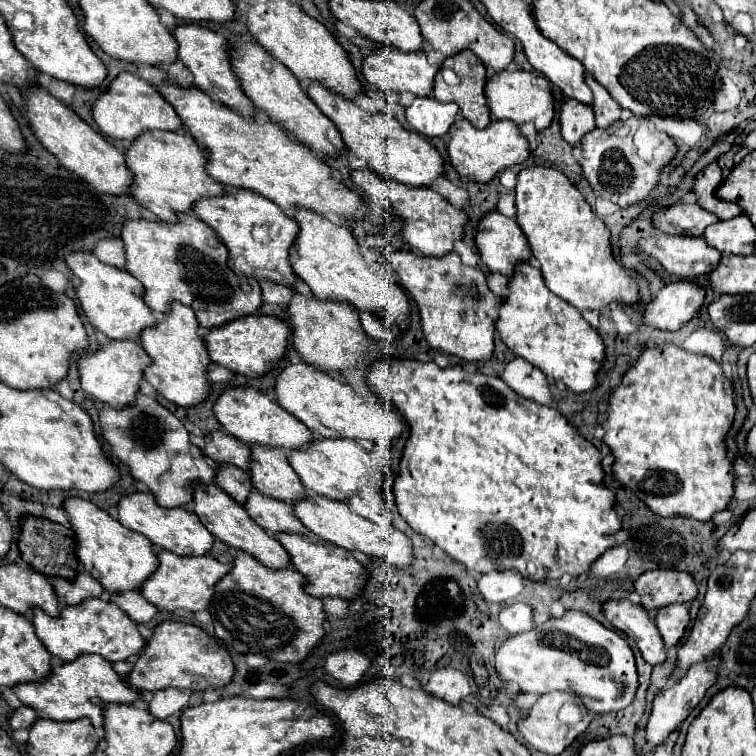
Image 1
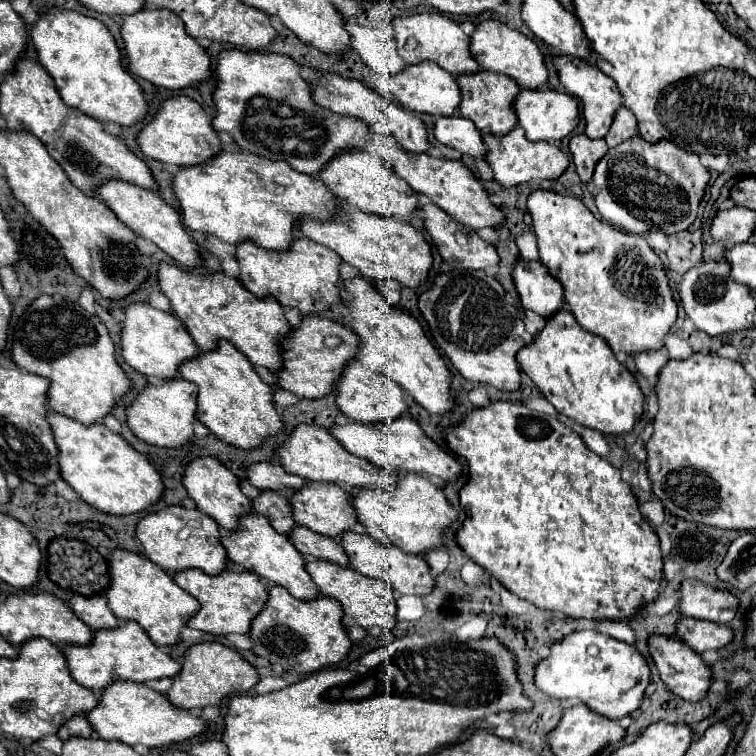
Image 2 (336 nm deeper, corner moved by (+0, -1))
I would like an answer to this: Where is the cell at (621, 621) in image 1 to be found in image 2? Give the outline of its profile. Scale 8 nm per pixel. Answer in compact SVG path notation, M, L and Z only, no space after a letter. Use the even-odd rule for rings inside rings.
M651 636L649 650L651 650L655 666L661 674L661 680L667 684L667 688L673 694L681 696L687 702L699 702L707 696L707 690L711 686L711 668L703 662L703 658L695 650L691 650L691 648L687 648L687 644L675 640L675 638L667 638L667 636Z

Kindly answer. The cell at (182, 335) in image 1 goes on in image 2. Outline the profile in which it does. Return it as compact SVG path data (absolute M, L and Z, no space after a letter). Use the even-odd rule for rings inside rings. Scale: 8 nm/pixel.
M221 340L215 350L187 360L179 376L197 384L197 420L203 422L219 440L243 448L261 448L269 436L283 430L281 414L273 404L273 390L255 372L253 364L233 344Z

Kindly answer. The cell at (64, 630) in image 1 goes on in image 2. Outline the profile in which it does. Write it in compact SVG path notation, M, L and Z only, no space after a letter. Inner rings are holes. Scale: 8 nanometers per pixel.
M125 622L115 630L97 630L89 646L67 646L65 658L71 676L77 680L77 684L89 690L105 690L109 684L119 680L145 684L149 680L173 678L181 672L181 664L157 648L135 622Z

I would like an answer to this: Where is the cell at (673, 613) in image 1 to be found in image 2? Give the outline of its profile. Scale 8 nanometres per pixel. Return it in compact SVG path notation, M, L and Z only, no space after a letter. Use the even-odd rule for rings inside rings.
M681 618L681 622L677 624L677 634L699 654L703 654L705 650L719 650L733 642L733 630L729 626L703 622L697 618Z

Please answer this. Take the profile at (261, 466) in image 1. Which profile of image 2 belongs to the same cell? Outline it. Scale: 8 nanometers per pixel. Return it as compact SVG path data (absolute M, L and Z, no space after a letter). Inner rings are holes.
M327 482L309 484L309 486L303 486L299 492L295 492L289 500L291 500L291 506L293 506L295 522L311 528L311 530L315 530L323 536L339 538L341 534L349 532L355 524L359 524L355 508L351 506L351 494L337 484L327 484Z

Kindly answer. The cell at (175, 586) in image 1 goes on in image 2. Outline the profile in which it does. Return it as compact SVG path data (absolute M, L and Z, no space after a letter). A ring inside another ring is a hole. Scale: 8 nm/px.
M183 570L183 572L177 572L173 578L185 592L195 596L201 604L201 610L189 620L189 628L209 632L215 636L249 634L251 620L263 610L269 598L267 584L253 572L235 574L225 570L219 576L209 576L209 574L203 574L201 570Z

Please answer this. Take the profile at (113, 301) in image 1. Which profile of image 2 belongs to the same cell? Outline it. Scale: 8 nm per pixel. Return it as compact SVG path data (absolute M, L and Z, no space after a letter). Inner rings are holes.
M131 304L125 308L121 354L133 370L137 370L145 376L169 380L169 378L177 376L177 370L183 362L197 358L199 350L197 350L193 338L189 336L185 324L177 316L161 312L149 304Z

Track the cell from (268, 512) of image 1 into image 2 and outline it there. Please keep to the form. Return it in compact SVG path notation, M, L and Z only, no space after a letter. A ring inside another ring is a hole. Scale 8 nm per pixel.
M295 526L293 532L289 534L293 546L303 552L305 558L309 560L325 560L325 562L333 562L339 566L347 566L349 558L343 550L343 546L337 540L331 540L323 534L317 534L305 526Z

